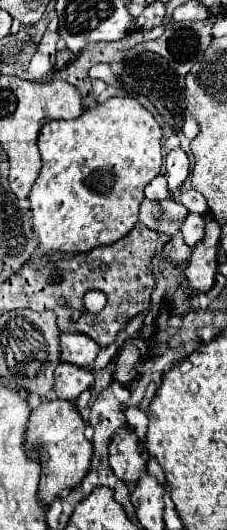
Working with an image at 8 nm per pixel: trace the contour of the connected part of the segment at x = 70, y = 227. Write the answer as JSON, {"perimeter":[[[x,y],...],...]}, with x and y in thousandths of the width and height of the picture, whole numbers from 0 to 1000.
{"perimeter":[[[485,183],[476,191],[379,206],[308,228],[211,228],[167,258],[185,323],[123,368],[150,402],[150,436],[176,447],[185,477],[388,477],[414,466],[493,462],[555,447],[608,421],[608,394],[634,375],[634,353],[705,330],[714,243],[678,217],[590,183]]]}

